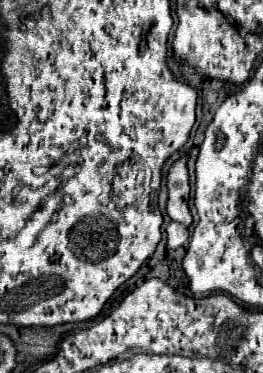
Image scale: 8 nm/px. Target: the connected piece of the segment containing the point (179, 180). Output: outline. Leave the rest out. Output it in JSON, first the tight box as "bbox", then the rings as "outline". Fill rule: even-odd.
{"bbox":[166,155,192,225],"outline":[[[182,155],[174,165],[168,169],[166,185],[168,185],[168,203],[166,203],[166,213],[172,221],[178,221],[182,225],[192,223],[192,215],[188,209],[188,195],[190,195],[190,185],[188,185],[188,169],[186,169],[188,155]]]}

